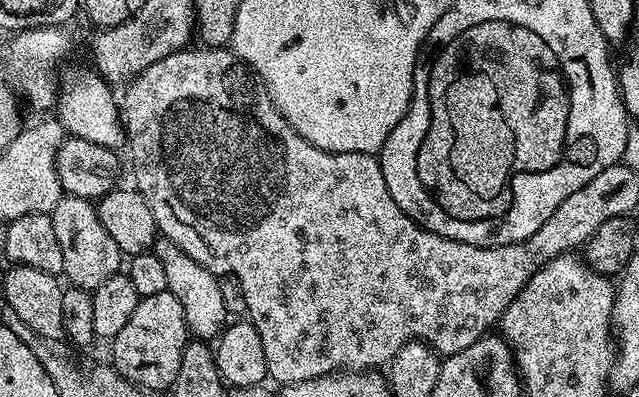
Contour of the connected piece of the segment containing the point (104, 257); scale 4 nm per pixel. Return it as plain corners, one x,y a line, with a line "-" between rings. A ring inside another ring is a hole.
62,195
55,203
51,216
55,239
59,239
59,248
63,251
63,277
70,286
92,291
103,279
122,268
122,251
115,239
107,235
103,223
99,223
94,202
90,198

